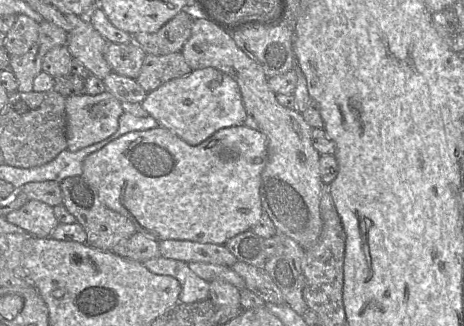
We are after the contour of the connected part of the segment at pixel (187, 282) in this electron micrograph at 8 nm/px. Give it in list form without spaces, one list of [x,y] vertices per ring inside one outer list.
[[[151,258],[143,263],[152,273],[176,278],[182,291],[178,303],[194,303],[209,298],[210,283],[197,276],[184,261],[164,258]]]

